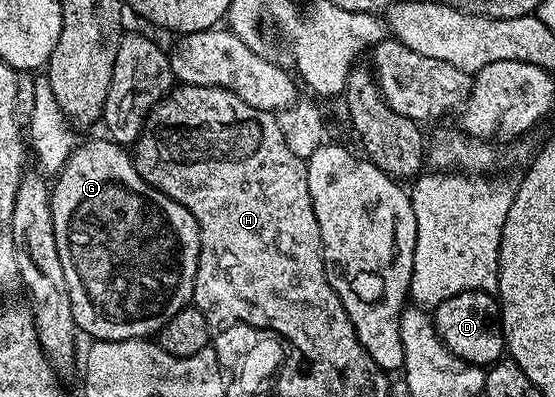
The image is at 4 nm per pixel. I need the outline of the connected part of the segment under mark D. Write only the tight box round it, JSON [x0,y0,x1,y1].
[434,290,506,368]

